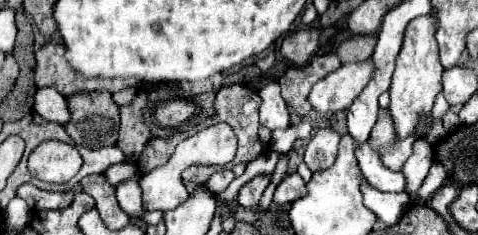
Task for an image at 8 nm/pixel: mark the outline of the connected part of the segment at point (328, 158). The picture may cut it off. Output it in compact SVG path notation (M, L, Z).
M321 128L305 148L305 164L311 172L329 168L337 158L337 144L341 136L333 128Z

